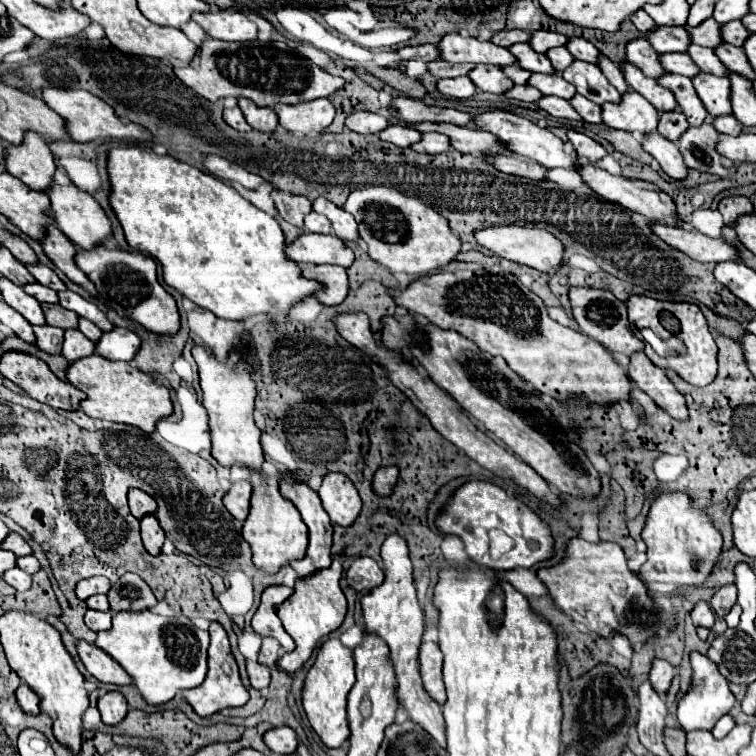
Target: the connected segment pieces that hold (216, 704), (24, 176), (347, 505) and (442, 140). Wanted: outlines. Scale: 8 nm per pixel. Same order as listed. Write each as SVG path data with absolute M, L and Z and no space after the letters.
M211 622L209 634L211 634L211 646L209 646L209 658L207 658L207 662L209 662L207 678L203 680L201 686L191 688L191 690L183 690L183 698L193 706L193 710L199 716L211 716L213 712L219 712L229 706L243 706L249 700L249 692L241 684L225 628L219 622Z
M27 134L23 146L7 146L7 172L23 180L29 188L47 192L51 188L55 170L57 170L55 156L49 150L49 144L45 144L37 134Z
M329 472L319 488L319 498L331 522L349 526L361 510L361 498L353 482L341 472Z
M427 132L421 142L417 142L415 146L411 146L415 152L421 152L421 154L441 154L441 152L447 152L451 148L451 142L445 134L439 134L439 132Z

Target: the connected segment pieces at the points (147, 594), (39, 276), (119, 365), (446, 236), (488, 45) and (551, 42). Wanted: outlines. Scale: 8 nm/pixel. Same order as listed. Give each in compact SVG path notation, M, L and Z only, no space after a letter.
M123 574L109 590L109 604L111 610L145 610L153 608L157 604L151 588L147 582L143 582L137 574Z
M35 262L35 264L27 264L27 270L33 274L33 278L45 286L51 286L53 290L65 290L65 284L59 280L59 276L45 264Z
M91 354L69 362L65 374L73 386L87 394L87 398L81 400L81 410L91 418L121 422L145 432L153 432L155 424L173 412L169 390L165 386L153 384L145 372L137 370L129 362L113 362L101 354Z
M365 186L361 190L353 190L343 208L347 212L351 212L355 216L355 220L359 222L359 236L367 244L369 256L375 262L379 262L381 266L389 268L393 274L403 272L409 276L423 276L431 270L447 266L461 250L461 240L457 236L453 236L453 232L443 216L439 216L433 208L419 202L417 198L403 196L397 190L389 190L385 186Z
M457 32L445 34L439 40L437 50L441 58L447 62L473 62L473 64L495 64L495 66L515 64L515 58L507 48L495 46L493 42L483 42L473 36L463 36Z
M535 30L535 32L531 32L531 38L529 38L527 44L535 52L547 52L549 48L565 46L565 42L567 42L567 36L563 36L563 34L549 32L549 30Z

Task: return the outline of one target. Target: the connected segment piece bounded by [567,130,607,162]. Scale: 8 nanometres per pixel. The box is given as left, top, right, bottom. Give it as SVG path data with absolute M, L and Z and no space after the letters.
M567 130L567 138L569 138L569 142L575 146L577 154L579 154L581 158L589 160L589 162L595 162L595 160L599 160L599 158L603 158L603 156L607 154L607 150L605 150L599 142L595 142L593 138L585 136L583 132Z

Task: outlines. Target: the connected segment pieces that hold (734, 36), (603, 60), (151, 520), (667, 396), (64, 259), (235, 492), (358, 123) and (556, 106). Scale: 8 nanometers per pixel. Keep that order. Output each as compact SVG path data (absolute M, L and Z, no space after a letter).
M731 20L727 24L721 26L721 36L725 42L733 44L733 46L743 46L745 38L747 38L747 28L741 24L741 20Z
M599 54L599 60L597 60L597 66L599 70L605 74L605 78L623 94L629 90L627 82L623 82L623 74L619 74L619 66L615 62L611 62L605 54Z
M145 514L141 518L141 538L143 538L143 544L149 550L149 554L159 554L161 552L165 534L163 534L163 528L159 526L155 516Z
M633 352L629 362L629 378L649 394L663 410L667 410L677 420L687 420L685 398L675 390L665 370L655 366L645 352Z
M49 226L47 236L43 238L43 250L45 254L53 260L53 264L75 284L79 284L81 288L85 288L91 296L97 296L95 286L91 284L91 280L87 278L87 274L81 272L81 268L75 264L75 254L77 248L75 244L57 228L57 226Z
M241 480L241 482L235 482L231 486L231 490L225 494L225 506L227 510L231 512L231 516L235 520L245 520L247 514L249 514L249 500L251 500L251 494L253 494L253 486L247 482L247 480Z
M361 110L361 112L353 112L347 116L345 120L345 126L349 130L355 130L359 134L377 134L381 130L385 130L391 122L375 112L367 112L367 110Z
M541 96L537 102L535 102L541 110L545 110L547 114L555 116L555 118L565 118L565 120L581 120L581 116L573 110L573 106L563 100L563 98L557 98L557 96Z

